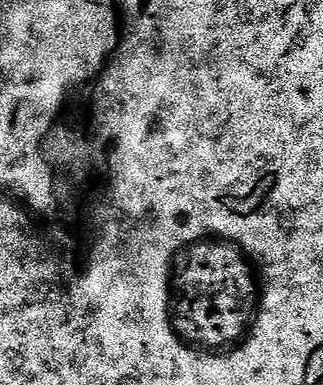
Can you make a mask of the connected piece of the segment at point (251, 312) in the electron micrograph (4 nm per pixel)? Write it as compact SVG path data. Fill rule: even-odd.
M207 240L189 247L181 262L172 274L172 317L178 335L199 348L230 348L241 343L258 313L260 301L260 282L249 257L230 242Z

